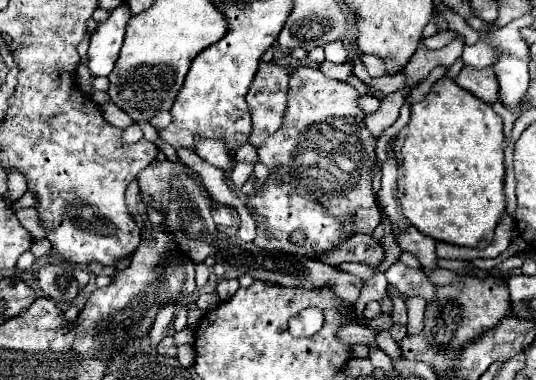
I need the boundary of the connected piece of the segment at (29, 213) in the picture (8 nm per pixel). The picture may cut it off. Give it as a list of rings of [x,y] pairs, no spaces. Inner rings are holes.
[[[30,206],[30,208],[18,208],[16,216],[24,224],[24,228],[30,230],[32,238],[36,238],[36,240],[46,238],[46,232],[44,232],[44,228],[40,224],[40,212],[36,212],[34,206]]]

